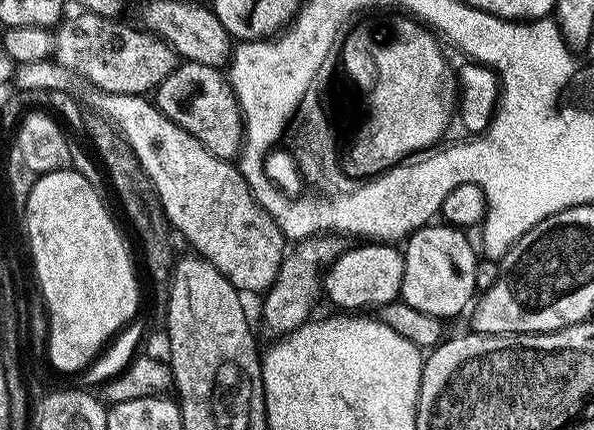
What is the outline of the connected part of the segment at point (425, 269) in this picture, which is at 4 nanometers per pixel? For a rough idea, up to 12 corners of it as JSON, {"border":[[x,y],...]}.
{"border":[[453,225],[404,245],[401,300],[439,319],[476,297],[480,257]]}

